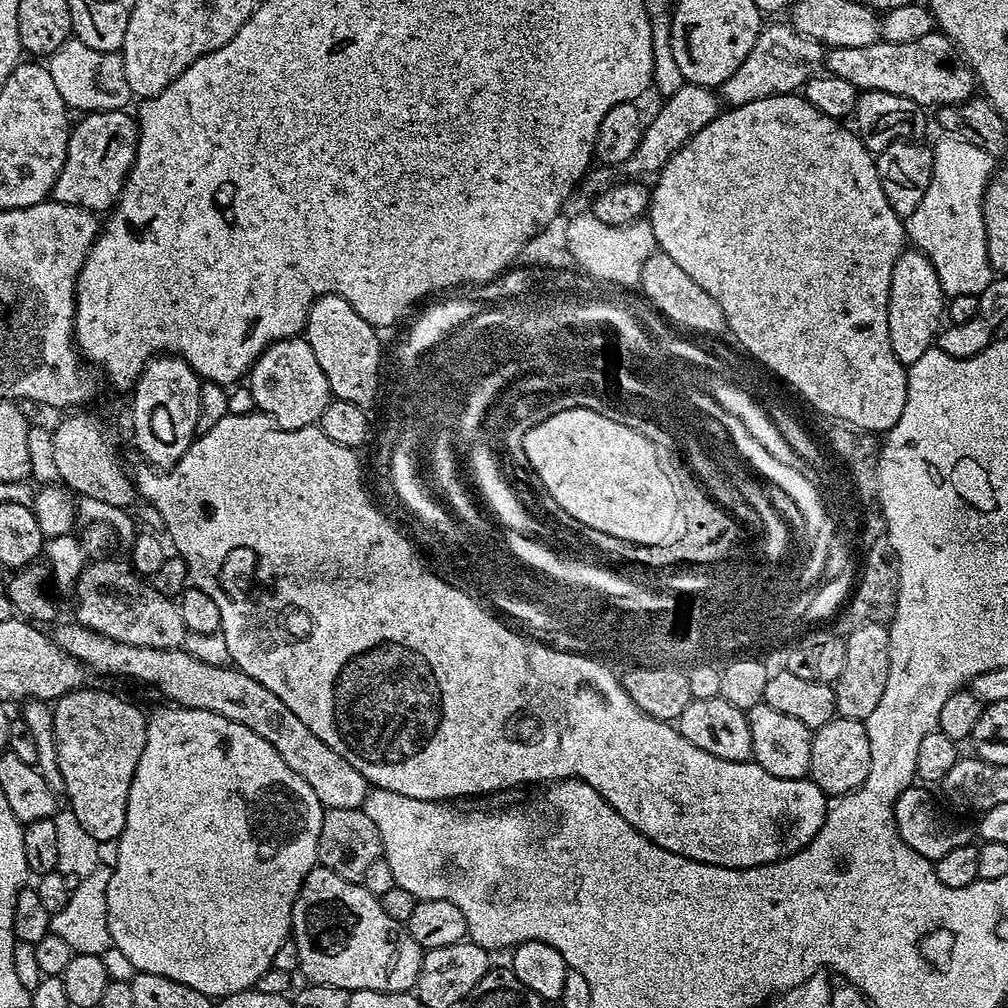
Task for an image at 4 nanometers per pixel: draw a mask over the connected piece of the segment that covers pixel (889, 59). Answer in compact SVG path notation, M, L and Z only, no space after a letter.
M939 30L926 34L926 38L918 38L918 42L877 42L870 46L833 48L827 53L826 68L831 75L846 78L846 82L858 90L898 94L921 106L961 104L973 95L978 84L972 75L972 67L961 56L960 49Z

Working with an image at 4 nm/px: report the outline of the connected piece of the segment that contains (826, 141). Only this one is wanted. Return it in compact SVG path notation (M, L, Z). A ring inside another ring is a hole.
M800 94L758 98L758 102L746 102L745 104L737 104L729 107L727 110L721 111L720 115L714 118L714 122L710 122L710 126L702 126L702 130L698 130L698 134L694 134L694 138L690 138L685 142L668 159L666 166L662 166L660 171L655 173L654 181L656 180L656 185L651 185L650 188L646 219L652 226L652 233L656 239L657 249L666 254L670 254L670 258L674 258L674 262L678 262L678 266L682 266L682 270L686 270L686 274L690 274L690 278L694 278L694 282L698 282L698 286L702 286L702 290L706 290L706 294L710 294L710 298L714 298L714 302L718 302L718 306L724 315L724 323L727 331L729 333L732 331L736 335L737 342L745 348L743 351L757 365L762 366L762 364L765 364L769 373L778 374L784 372L784 377L788 380L793 379L795 386L800 387L804 392L808 392L812 401L820 403L829 412L837 412L840 417L848 420L857 420L860 426L885 427L891 420L898 420L900 417L900 408L906 406L906 394L908 393L908 373L903 368L903 365L898 362L898 358L890 346L890 330L888 329L890 278L894 274L894 266L898 262L901 252L905 251L906 233L904 230L904 220L898 214L894 214L890 202L886 202L886 194L882 194L882 182L878 182L878 170L876 169L876 161L873 153L869 152L868 147L861 142L860 137L856 135L851 127L844 127L848 126L845 126L839 120L822 114L822 110L814 110L814 106L810 106L810 102L806 102L803 95Z

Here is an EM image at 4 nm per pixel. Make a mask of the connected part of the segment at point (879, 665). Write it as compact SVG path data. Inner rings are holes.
M867 624L858 626L846 637L846 666L842 666L842 674L835 682L836 716L845 716L851 720L868 720L871 712L878 707L878 701L886 690L886 674L890 674L890 638L888 628L883 624Z

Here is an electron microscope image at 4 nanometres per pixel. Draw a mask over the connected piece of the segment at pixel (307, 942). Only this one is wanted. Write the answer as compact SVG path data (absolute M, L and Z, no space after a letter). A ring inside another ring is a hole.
M317 866L310 870L310 874L306 874L306 878L302 882L300 892L296 896L294 902L294 910L292 911L292 931L291 939L295 940L298 946L298 958L300 959L299 971L304 972L305 981L315 984L325 984L330 987L344 988L349 994L358 990L378 990L379 992L412 992L416 986L416 979L420 973L420 967L424 961L424 952L421 946L411 937L407 927L403 923L390 918L389 914L380 905L381 897L370 894L370 890L364 888L363 883L351 884L345 878L339 877L334 870L330 870L323 866Z

